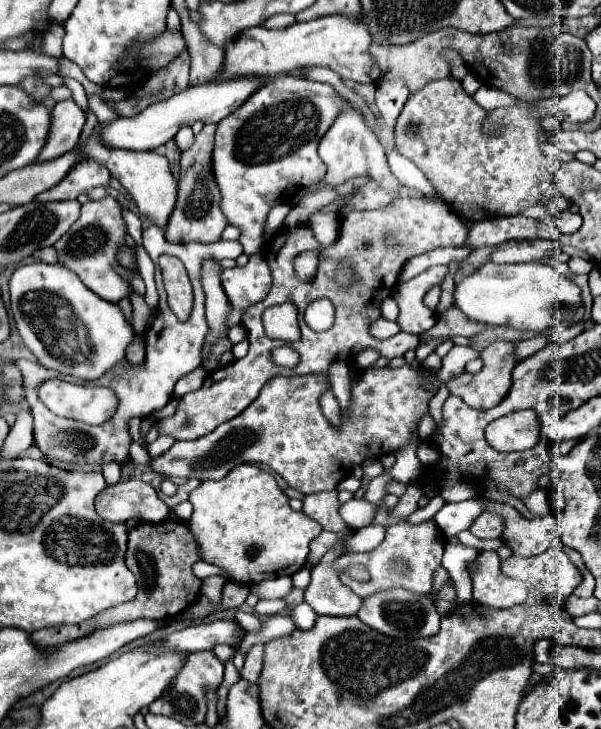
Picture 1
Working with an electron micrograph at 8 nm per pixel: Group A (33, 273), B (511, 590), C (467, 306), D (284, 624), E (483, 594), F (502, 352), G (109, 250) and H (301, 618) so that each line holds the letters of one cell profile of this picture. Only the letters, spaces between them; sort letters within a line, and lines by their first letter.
A
B E
C
D
F
G
H

